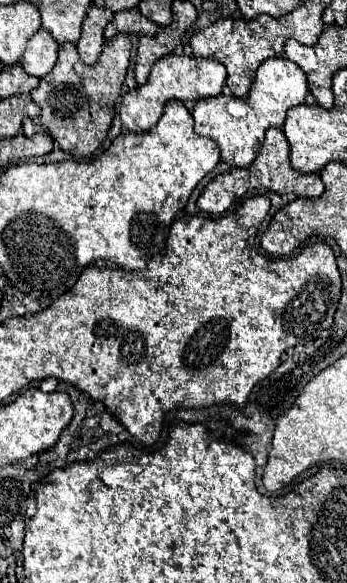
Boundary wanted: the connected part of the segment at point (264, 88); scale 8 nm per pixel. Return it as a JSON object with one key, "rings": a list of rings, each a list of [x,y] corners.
{"rings":[[[271,57],[259,65],[255,81],[247,97],[217,95],[211,99],[199,99],[193,107],[195,133],[211,137],[221,149],[221,159],[231,167],[249,167],[259,153],[261,137],[269,127],[281,127],[287,109],[305,103],[309,89],[305,73],[297,63],[287,57]]]}

